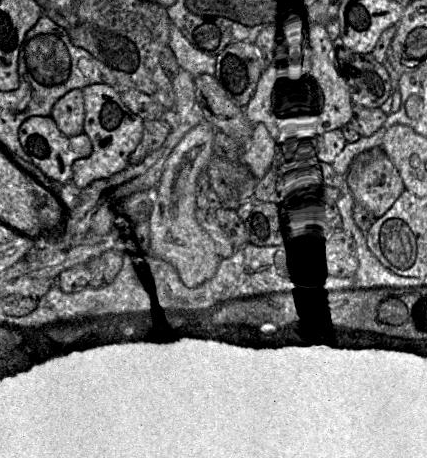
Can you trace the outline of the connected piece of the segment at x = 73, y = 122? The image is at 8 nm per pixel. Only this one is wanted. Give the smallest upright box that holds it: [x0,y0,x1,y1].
[51,89,84,137]

